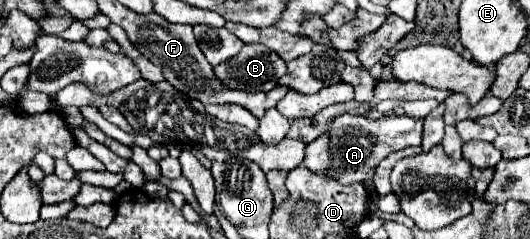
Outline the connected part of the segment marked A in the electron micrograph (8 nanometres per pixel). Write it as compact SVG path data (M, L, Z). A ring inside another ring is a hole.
M342 114L330 126L332 138L332 170L330 176L338 178L338 182L368 182L374 176L376 166L384 160L390 152L402 150L406 146L420 146L422 142L422 118L410 116L382 116L378 120L368 120L366 116L352 116Z

